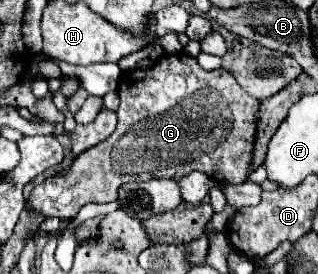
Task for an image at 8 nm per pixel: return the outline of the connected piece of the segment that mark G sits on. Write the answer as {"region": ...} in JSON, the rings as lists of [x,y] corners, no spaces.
{"region":[[[163,54],[149,70],[129,70],[121,74],[119,84],[121,106],[117,110],[117,130],[95,148],[79,154],[73,164],[63,172],[37,184],[31,192],[29,206],[35,214],[57,216],[61,220],[73,220],[85,204],[113,202],[117,190],[127,182],[145,182],[151,178],[181,178],[193,170],[199,170],[215,180],[243,184],[249,174],[253,144],[257,134],[257,110],[259,100],[251,98],[237,80],[223,68],[211,72],[203,70],[193,56]]]}

